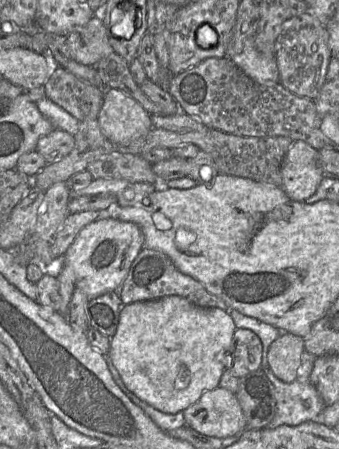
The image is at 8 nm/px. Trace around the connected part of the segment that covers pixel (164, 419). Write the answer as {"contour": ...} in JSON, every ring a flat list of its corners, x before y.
{"contour":[[105,356,108,368,111,372,113,379,119,388,128,396,128,398,137,406,139,406,153,421,160,427,163,431,170,431,176,428,180,428,186,424,184,420,183,411,177,412,175,414,168,414,157,410,145,401,138,398,134,393,132,393,124,384,118,370,114,367,111,358]]}

